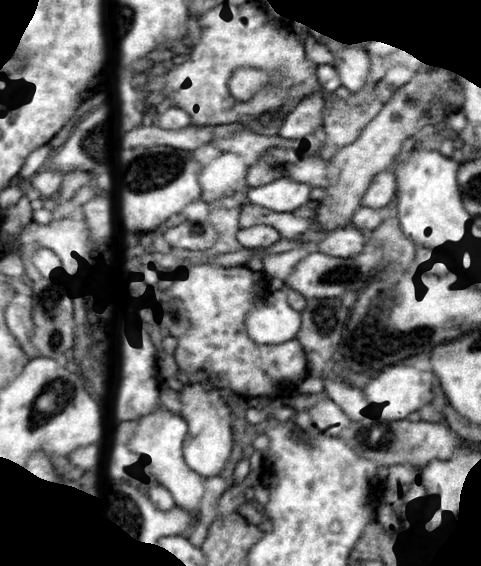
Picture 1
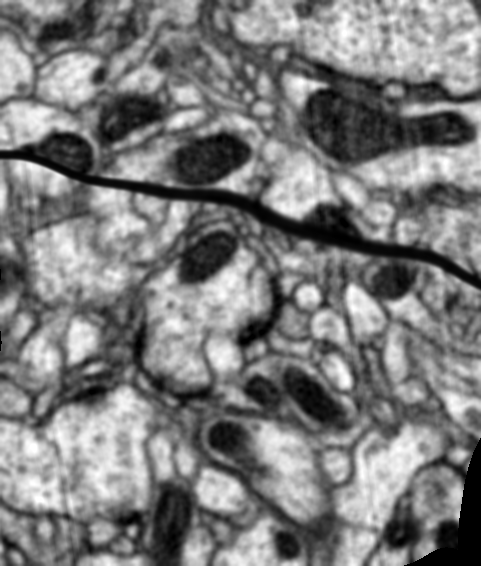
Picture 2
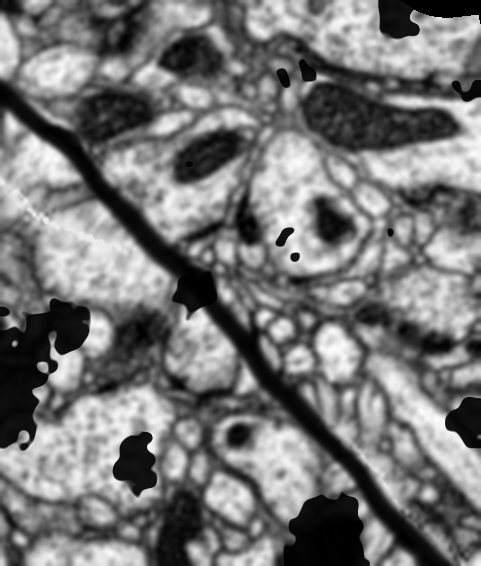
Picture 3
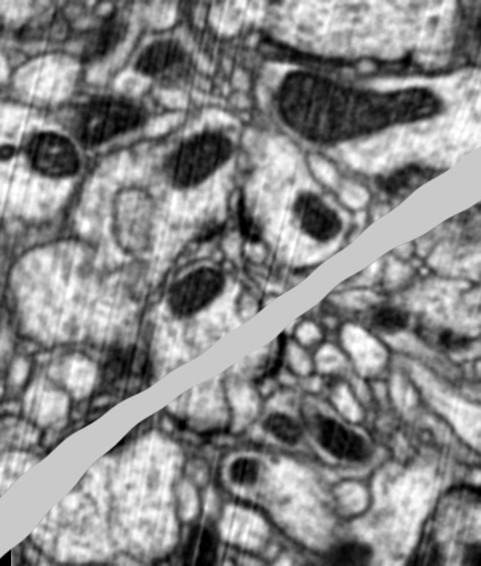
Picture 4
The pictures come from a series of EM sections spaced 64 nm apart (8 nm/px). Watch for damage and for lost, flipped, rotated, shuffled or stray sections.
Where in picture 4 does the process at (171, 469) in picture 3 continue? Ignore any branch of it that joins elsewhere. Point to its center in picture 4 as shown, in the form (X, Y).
(187, 494)

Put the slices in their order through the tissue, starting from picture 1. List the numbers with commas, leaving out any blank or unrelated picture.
1, 2, 4, 3

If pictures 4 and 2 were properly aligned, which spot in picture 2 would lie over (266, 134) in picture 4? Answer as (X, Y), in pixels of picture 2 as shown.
(288, 146)

